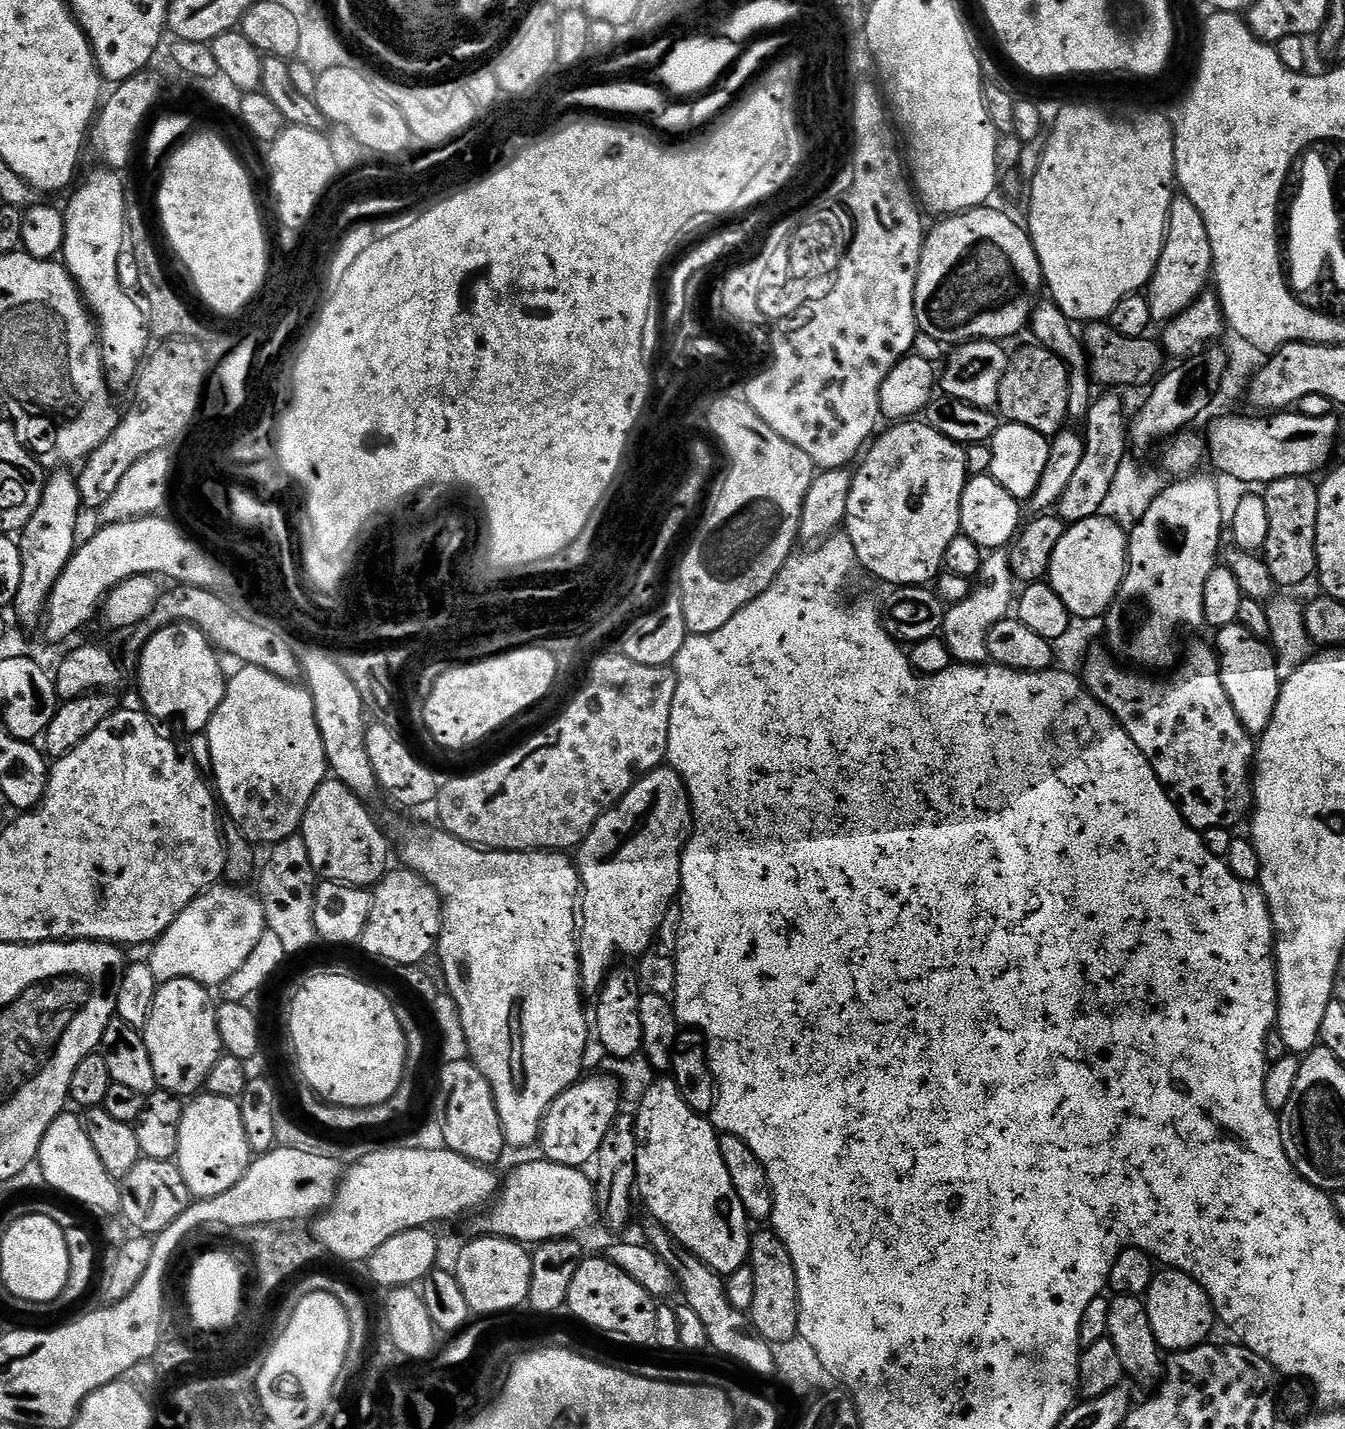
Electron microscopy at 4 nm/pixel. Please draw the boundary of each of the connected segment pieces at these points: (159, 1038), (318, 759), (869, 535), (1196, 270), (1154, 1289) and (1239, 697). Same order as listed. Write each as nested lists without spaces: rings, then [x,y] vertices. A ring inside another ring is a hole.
[[[174,980],[159,985],[150,1018],[142,1030],[150,1062],[154,1062],[157,1085],[181,1098],[191,1098],[204,1087],[210,1066],[222,1055],[216,1022],[217,1005],[207,987],[192,980]]]
[[[240,666],[237,669],[237,672],[233,676],[230,676],[230,679],[227,681],[224,697],[222,698],[222,706],[218,706],[218,710],[212,716],[212,721],[208,723],[206,729],[210,742],[210,758],[212,759],[212,769],[210,772],[212,776],[216,775],[214,788],[218,793],[218,798],[223,809],[225,806],[229,814],[229,821],[239,826],[240,833],[249,840],[249,843],[256,846],[259,846],[259,844],[273,846],[299,831],[304,821],[304,814],[308,809],[310,798],[314,798],[318,786],[324,783],[326,777],[329,775],[326,750],[322,746],[322,734],[318,730],[318,718],[314,714],[314,702],[307,687],[301,686],[296,682],[282,680],[261,668]]]
[[[896,422],[889,428],[889,432],[881,431],[871,441],[859,461],[860,469],[855,469],[844,515],[846,534],[856,551],[859,567],[870,575],[892,584],[888,586],[928,586],[941,575],[946,546],[961,535],[962,490],[970,479],[966,454],[961,445],[938,434],[926,422]]]
[[[1182,194],[1173,195],[1164,249],[1146,289],[1153,321],[1164,326],[1174,317],[1181,316],[1206,291],[1211,280],[1212,251],[1210,234],[1206,234],[1206,222],[1202,222],[1202,214],[1198,214],[1198,206],[1194,206],[1190,198]]]
[[[1164,1270],[1152,1277],[1146,1293],[1150,1330],[1156,1343],[1165,1353],[1175,1354],[1188,1348],[1198,1348],[1209,1339],[1212,1327],[1217,1327],[1218,1317],[1212,1300],[1194,1278],[1184,1272]]]
[[[1238,622],[1219,629],[1215,636],[1214,648],[1220,657],[1220,677],[1222,686],[1226,686],[1230,706],[1234,706],[1234,714],[1238,714],[1238,718],[1247,732],[1262,734],[1266,730],[1266,726],[1270,726],[1270,718],[1274,718],[1274,706],[1278,706],[1278,694],[1282,681],[1278,678],[1276,656],[1261,637],[1250,634],[1250,630],[1246,630]]]

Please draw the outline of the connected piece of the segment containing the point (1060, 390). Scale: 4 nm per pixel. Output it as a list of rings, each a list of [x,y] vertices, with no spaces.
[[[1031,347],[1011,353],[1006,374],[1002,374],[1002,386],[998,386],[998,412],[1007,423],[1030,426],[1030,430],[1051,438],[1065,427],[1070,369],[1050,350]]]

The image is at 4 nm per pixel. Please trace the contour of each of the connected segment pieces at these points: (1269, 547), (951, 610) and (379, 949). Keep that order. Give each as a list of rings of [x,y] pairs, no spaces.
[[[1295,476],[1274,481],[1267,485],[1264,497],[1270,531],[1262,555],[1270,567],[1271,577],[1277,587],[1290,590],[1304,583],[1316,571],[1316,534],[1319,487],[1309,477]]]
[[[989,555],[984,561],[982,572],[985,577],[988,575],[988,581],[977,588],[975,585],[965,600],[951,605],[944,613],[942,639],[952,651],[953,661],[958,664],[982,664],[988,660],[986,638],[996,623],[1013,611],[1014,601],[1018,596],[1018,588],[1014,583],[1012,569],[1008,566],[1007,555]]]
[[[407,870],[389,871],[372,892],[370,916],[364,927],[364,932],[358,941],[359,947],[364,947],[368,956],[376,960],[389,960],[395,966],[420,966],[428,955],[435,953],[440,939],[440,896],[418,874]]]

